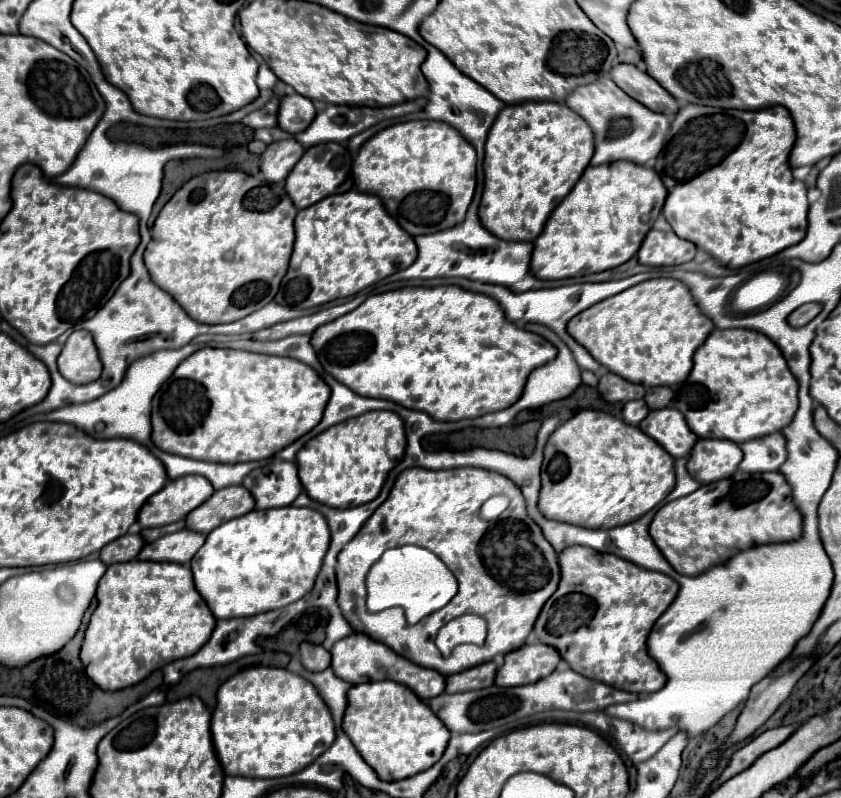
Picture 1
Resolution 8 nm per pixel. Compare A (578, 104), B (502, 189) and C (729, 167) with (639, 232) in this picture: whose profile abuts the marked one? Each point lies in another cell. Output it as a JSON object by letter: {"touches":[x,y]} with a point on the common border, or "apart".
{"A":{"touches":[616,160]},"B":{"touches":[560,203]},"C":{"touches":[666,195]}}

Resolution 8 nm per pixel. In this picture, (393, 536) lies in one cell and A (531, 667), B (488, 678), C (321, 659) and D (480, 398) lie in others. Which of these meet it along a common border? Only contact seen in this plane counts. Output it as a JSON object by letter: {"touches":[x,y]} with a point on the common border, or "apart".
{"A":{"touches":[514,649]},"B":{"touches":[469,667]},"C":"apart","D":"apart"}

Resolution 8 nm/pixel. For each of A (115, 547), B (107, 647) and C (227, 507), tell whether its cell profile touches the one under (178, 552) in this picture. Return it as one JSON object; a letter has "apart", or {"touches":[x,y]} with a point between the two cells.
{"A":{"touches":[140,550]},"B":{"touches":[163,561]},"C":{"touches":[195,531]}}

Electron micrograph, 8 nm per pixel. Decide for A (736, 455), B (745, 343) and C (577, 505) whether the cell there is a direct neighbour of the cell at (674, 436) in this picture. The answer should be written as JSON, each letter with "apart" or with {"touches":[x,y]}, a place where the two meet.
{"A":{"touches":[692,448]},"B":{"touches":[685,420]},"C":{"touches":[655,442]}}

